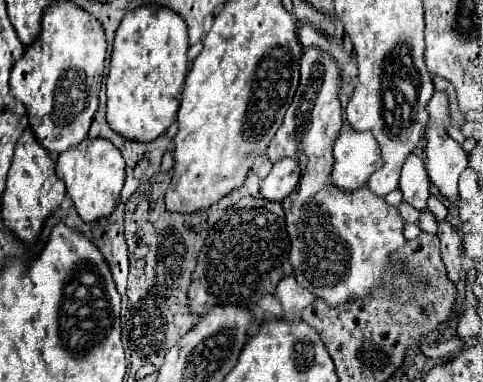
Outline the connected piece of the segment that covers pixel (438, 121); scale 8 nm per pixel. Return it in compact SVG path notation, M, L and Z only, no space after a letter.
M435 93L427 105L429 111L429 125L427 125L427 147L425 147L425 167L429 181L439 189L441 195L451 199L453 203L459 201L459 191L457 191L457 179L467 167L467 153L459 143L455 143L445 127L447 127L447 117L449 117L449 103L447 103L447 93Z

